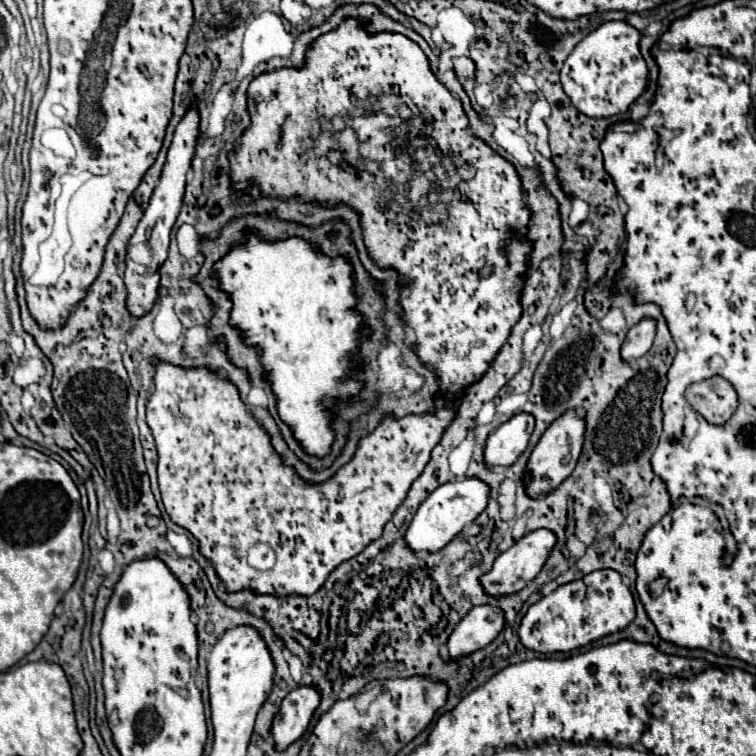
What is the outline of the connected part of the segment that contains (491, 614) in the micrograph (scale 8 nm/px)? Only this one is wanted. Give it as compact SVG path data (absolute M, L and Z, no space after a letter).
M473 607L447 639L447 661L459 661L487 647L503 629L503 613L497 607Z

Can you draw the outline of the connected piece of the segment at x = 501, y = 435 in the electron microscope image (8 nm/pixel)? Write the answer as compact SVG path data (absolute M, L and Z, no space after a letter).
M517 413L507 423L497 427L485 443L483 461L487 467L509 467L525 451L529 435L533 429L533 417L527 413Z

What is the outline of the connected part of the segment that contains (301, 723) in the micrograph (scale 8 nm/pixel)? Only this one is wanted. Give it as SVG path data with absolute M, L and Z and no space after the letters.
M297 687L281 703L279 713L273 719L271 735L277 751L285 751L295 743L309 727L311 715L319 705L319 693L315 687Z

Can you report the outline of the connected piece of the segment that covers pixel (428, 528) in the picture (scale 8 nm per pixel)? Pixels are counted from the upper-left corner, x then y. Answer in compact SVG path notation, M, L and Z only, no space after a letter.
M461 479L461 481L449 481L439 485L417 509L413 521L407 527L405 541L407 547L415 553L435 553L443 549L461 529L477 519L477 515L487 507L489 487L483 485L479 479Z

